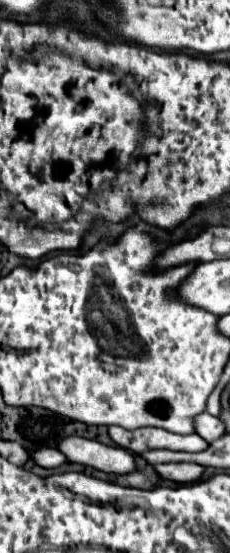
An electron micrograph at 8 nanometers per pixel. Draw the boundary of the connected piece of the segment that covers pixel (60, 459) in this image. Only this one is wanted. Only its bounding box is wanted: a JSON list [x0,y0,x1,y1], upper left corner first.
[28,448,66,468]

